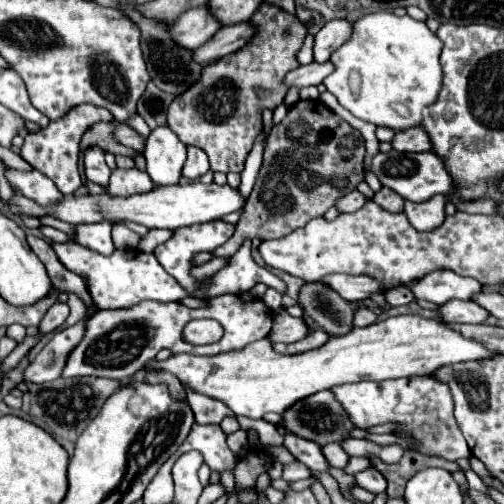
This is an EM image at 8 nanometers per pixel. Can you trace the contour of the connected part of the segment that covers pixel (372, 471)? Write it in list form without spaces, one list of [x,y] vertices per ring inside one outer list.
[[[366,468],[362,472],[358,472],[356,476],[356,484],[368,492],[374,492],[374,494],[380,494],[386,490],[386,480],[384,476],[376,470],[376,468]]]

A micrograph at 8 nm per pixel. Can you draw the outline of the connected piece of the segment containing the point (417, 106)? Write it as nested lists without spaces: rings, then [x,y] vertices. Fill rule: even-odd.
[[[372,12],[364,14],[352,24],[352,34],[338,50],[332,52],[330,62],[334,64],[334,72],[324,80],[324,86],[330,94],[338,98],[338,102],[350,110],[356,118],[372,122],[376,126],[388,126],[392,130],[406,130],[418,126],[422,122],[422,110],[434,102],[442,86],[442,68],[440,68],[440,38],[428,30],[424,22],[414,18]]]

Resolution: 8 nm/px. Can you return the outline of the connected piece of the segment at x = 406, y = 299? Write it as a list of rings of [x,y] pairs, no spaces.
[[[397,287],[384,293],[386,302],[392,307],[403,306],[415,299],[413,293],[407,287]]]

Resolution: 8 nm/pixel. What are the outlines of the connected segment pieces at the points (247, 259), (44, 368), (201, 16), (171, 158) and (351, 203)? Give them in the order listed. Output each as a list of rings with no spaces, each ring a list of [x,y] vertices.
[[[246,240],[240,250],[236,254],[230,256],[228,266],[220,268],[212,278],[200,282],[198,290],[190,296],[194,298],[214,298],[214,296],[222,296],[222,294],[240,294],[250,290],[254,284],[264,282],[266,286],[278,290],[284,294],[286,284],[274,276],[272,272],[268,272],[266,268],[258,266],[250,253],[251,240]]]
[[[84,320],[74,324],[72,328],[60,330],[54,334],[54,338],[46,344],[44,348],[24,370],[24,382],[32,384],[44,384],[50,380],[60,378],[62,366],[66,364],[68,350],[72,350],[84,336]]]
[[[202,6],[202,8],[190,8],[188,12],[184,12],[174,22],[170,34],[180,46],[196,50],[198,46],[206,44],[220,28],[222,28],[220,20],[210,14],[208,6]]]
[[[158,126],[148,136],[144,158],[146,172],[156,186],[178,184],[186,162],[186,146],[168,126]]]
[[[354,190],[354,192],[346,194],[346,196],[342,196],[342,200],[338,200],[338,204],[334,204],[334,206],[338,208],[340,214],[348,214],[348,212],[356,212],[356,210],[362,208],[366,202],[368,202],[368,200],[366,200],[358,190]]]

